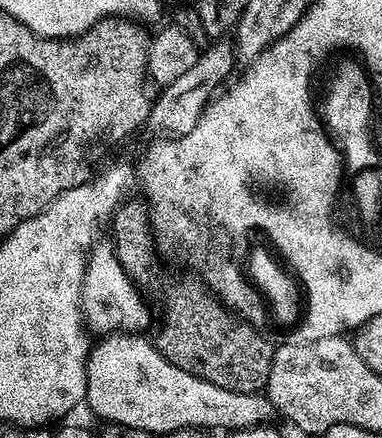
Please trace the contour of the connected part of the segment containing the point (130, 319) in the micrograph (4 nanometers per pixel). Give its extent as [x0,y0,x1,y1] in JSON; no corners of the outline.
[81,244,149,334]

